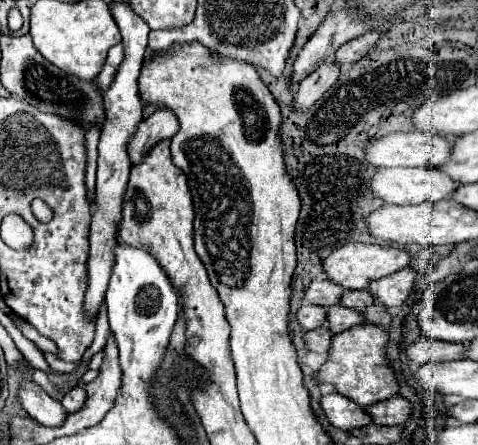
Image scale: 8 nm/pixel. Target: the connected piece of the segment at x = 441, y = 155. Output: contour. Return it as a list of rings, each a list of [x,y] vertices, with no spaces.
[[[395,132],[385,134],[363,148],[365,160],[377,168],[387,166],[439,166],[447,160],[451,142],[435,134]]]

